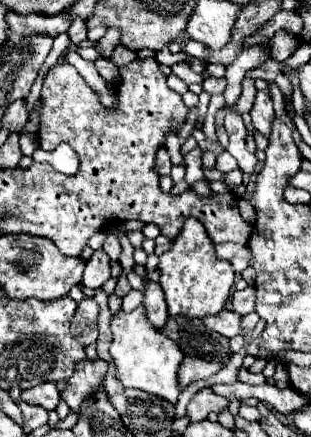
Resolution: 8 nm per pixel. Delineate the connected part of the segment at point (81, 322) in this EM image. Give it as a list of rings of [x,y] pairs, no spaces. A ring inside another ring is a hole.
[[[86,298],[78,304],[78,310],[70,322],[70,334],[74,334],[74,338],[82,346],[96,342],[96,336],[98,336],[96,316],[98,316],[98,304],[92,298]]]

